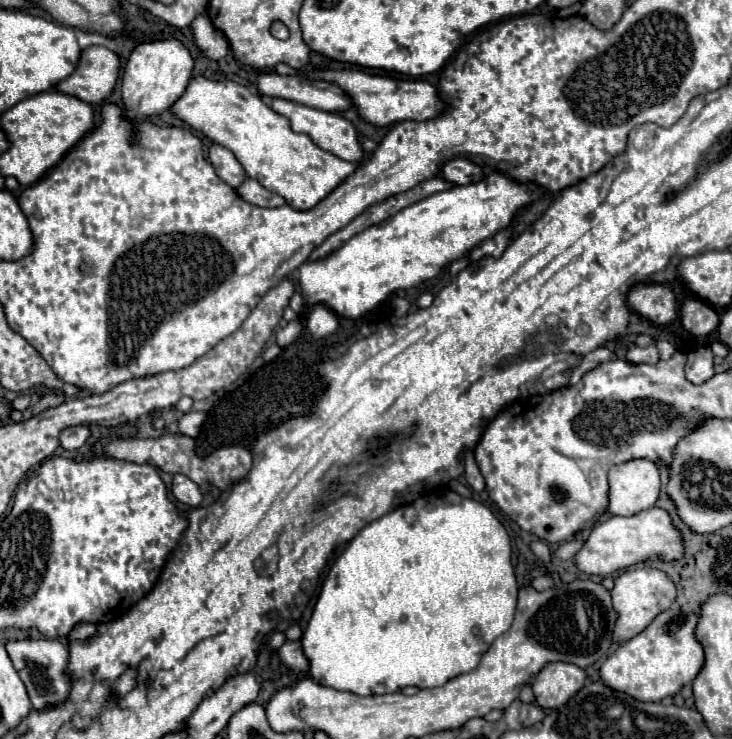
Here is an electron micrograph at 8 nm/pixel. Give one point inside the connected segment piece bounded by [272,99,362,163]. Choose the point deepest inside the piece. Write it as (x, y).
(332, 132)

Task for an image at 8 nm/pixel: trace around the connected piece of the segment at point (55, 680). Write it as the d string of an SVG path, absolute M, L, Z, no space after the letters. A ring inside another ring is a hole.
M16 639L6 643L6 651L14 663L14 669L20 673L20 679L24 681L30 701L34 709L52 705L52 703L62 703L68 697L70 691L70 679L66 675L66 665L68 665L68 649L58 641L58 639Z

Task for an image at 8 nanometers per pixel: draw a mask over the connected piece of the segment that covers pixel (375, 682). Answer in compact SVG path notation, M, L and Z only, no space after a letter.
M452 491L446 495L438 495L438 497L444 497L446 501L436 499L436 495L420 497L418 501L398 507L392 513L372 521L348 543L346 551L332 565L330 575L326 575L326 579L322 583L322 591L320 591L320 597L312 611L312 617L308 621L308 627L300 639L304 655L310 663L308 673L320 685L332 687L338 691L350 691L356 695L394 693L408 685L414 685L420 689L440 687L448 679L472 671L480 663L480 657L486 653L486 649L492 645L492 641L510 629L512 619L514 619L516 599L518 599L518 583L516 583L516 575L514 575L514 567L512 567L512 549L510 549L510 539L508 539L506 529L492 515L490 509L486 509L482 503L478 503L474 499L460 497L458 493L452 493Z

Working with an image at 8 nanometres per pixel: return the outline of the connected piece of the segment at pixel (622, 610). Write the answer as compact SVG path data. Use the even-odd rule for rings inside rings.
M636 569L632 573L624 571L622 575L618 575L614 579L614 589L612 589L612 603L618 613L618 619L612 629L612 641L624 643L624 641L632 639L634 635L638 635L640 631L644 631L644 627L648 627L648 623L660 611L668 609L674 599L676 599L674 583L666 577L666 573L662 573L658 569Z

